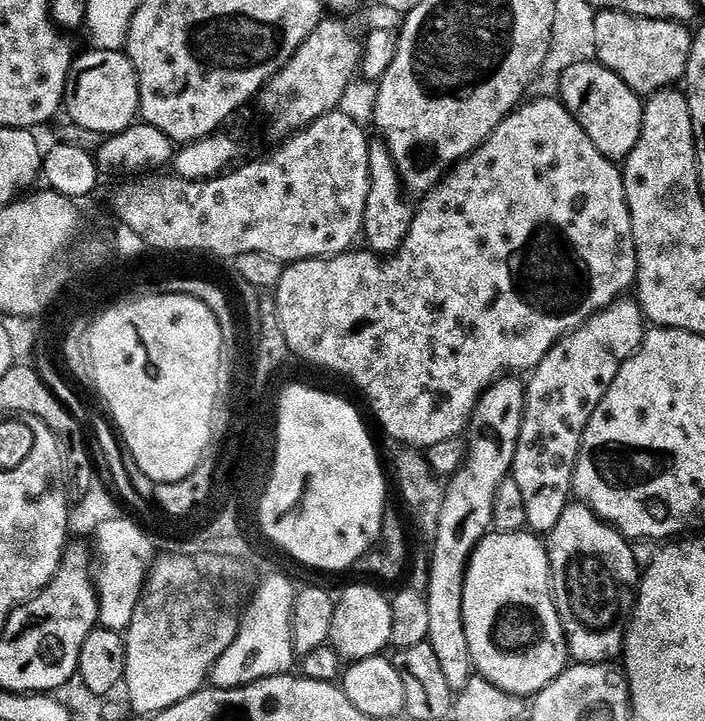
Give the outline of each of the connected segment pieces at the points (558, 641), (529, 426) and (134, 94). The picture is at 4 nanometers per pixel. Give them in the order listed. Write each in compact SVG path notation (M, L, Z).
M525 530L514 534L502 534L501 532L493 531L485 536L484 541L476 547L468 563L468 573L464 579L462 618L466 626L466 642L470 642L470 658L472 659L473 669L482 678L486 678L494 686L498 686L498 690L506 690L506 694L521 698L534 698L546 686L550 686L550 682L554 682L559 676L563 676L565 670L570 666L566 634L564 633L562 622L558 618L558 610L552 597L552 567L548 561L548 549L545 541L531 531Z
M621 298L606 310L596 313L581 326L575 328L569 336L564 336L546 354L538 367L526 380L526 403L524 405L524 421L518 434L518 446L514 454L510 478L518 482L522 489L522 498L526 501L526 518L528 528L536 534L553 532L562 518L562 510L573 499L572 479L576 463L580 457L580 447L586 434L586 426L598 410L602 398L610 390L614 378L618 378L618 370L640 348L646 335L646 317L639 303L632 298Z
M87 50L75 57L64 91L63 107L80 128L101 132L101 137L115 136L131 128L140 110L140 87L134 66L123 52Z

